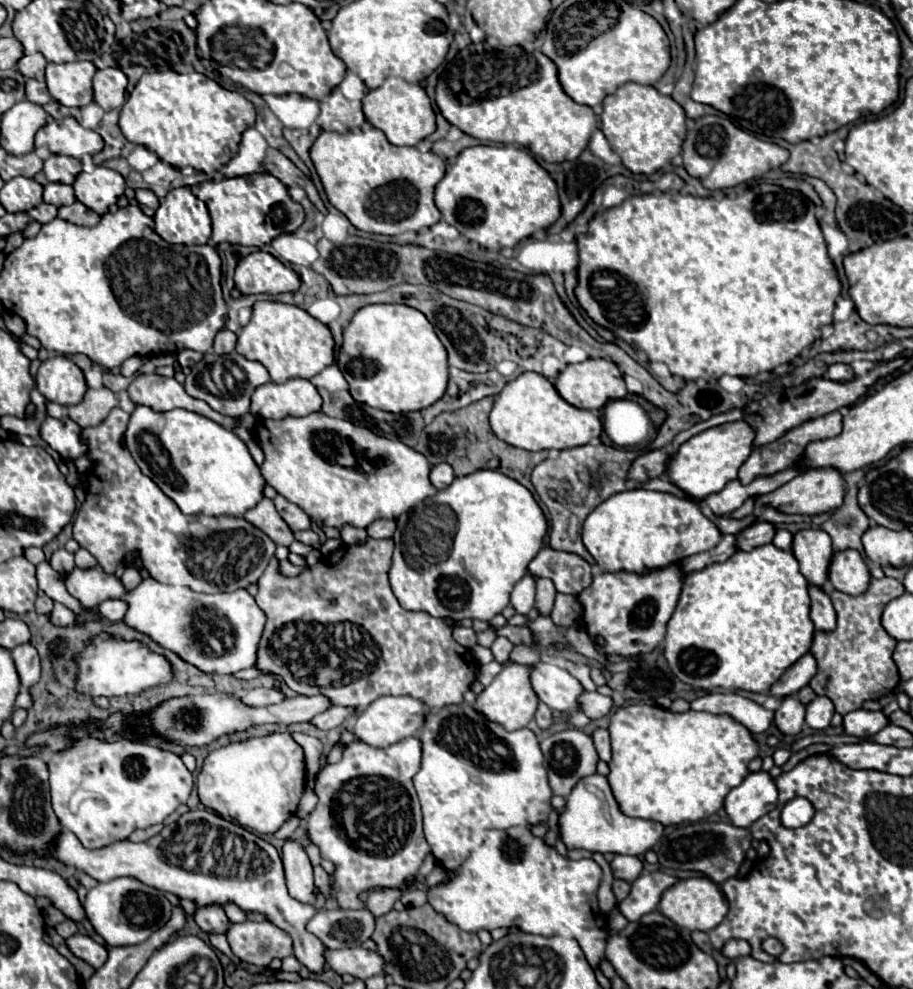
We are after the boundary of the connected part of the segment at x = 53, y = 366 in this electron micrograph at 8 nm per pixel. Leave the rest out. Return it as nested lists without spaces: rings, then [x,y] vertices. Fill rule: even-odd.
[[[62,354],[50,356],[42,362],[36,374],[36,388],[48,402],[62,406],[82,402],[88,390],[82,370]]]

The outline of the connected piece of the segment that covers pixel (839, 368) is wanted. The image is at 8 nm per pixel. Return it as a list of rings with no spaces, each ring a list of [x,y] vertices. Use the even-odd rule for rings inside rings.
[[[832,364],[828,368],[826,376],[830,380],[834,380],[834,382],[848,382],[848,380],[854,378],[854,372],[852,372],[852,368],[848,364]]]

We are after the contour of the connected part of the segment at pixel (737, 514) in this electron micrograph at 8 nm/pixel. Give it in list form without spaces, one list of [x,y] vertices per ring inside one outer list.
[[[750,497],[744,504],[732,513],[732,517],[740,520],[753,514],[755,508],[755,497]]]

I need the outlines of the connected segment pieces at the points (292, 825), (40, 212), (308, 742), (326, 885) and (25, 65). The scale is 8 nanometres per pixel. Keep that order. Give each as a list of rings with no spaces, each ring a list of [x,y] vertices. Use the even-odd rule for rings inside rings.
[[[291,816],[282,827],[274,834],[278,839],[287,839],[300,826],[301,820],[296,816]]]
[[[40,204],[36,208],[32,208],[32,212],[28,212],[34,220],[38,220],[40,224],[48,224],[52,222],[56,216],[58,216],[58,208],[56,206],[50,206],[50,204]]]
[[[292,732],[292,738],[304,750],[304,756],[306,756],[306,776],[314,778],[318,774],[318,770],[320,770],[320,750],[322,750],[320,740],[316,740],[316,738],[308,736],[308,734],[302,734],[302,732]]]
[[[322,866],[314,868],[314,878],[316,878],[316,888],[320,894],[324,894],[326,902],[332,900],[332,886],[330,886],[330,876]]]
[[[26,54],[18,60],[18,70],[26,76],[26,78],[36,78],[36,80],[44,80],[44,68],[46,68],[46,58],[42,54]]]

